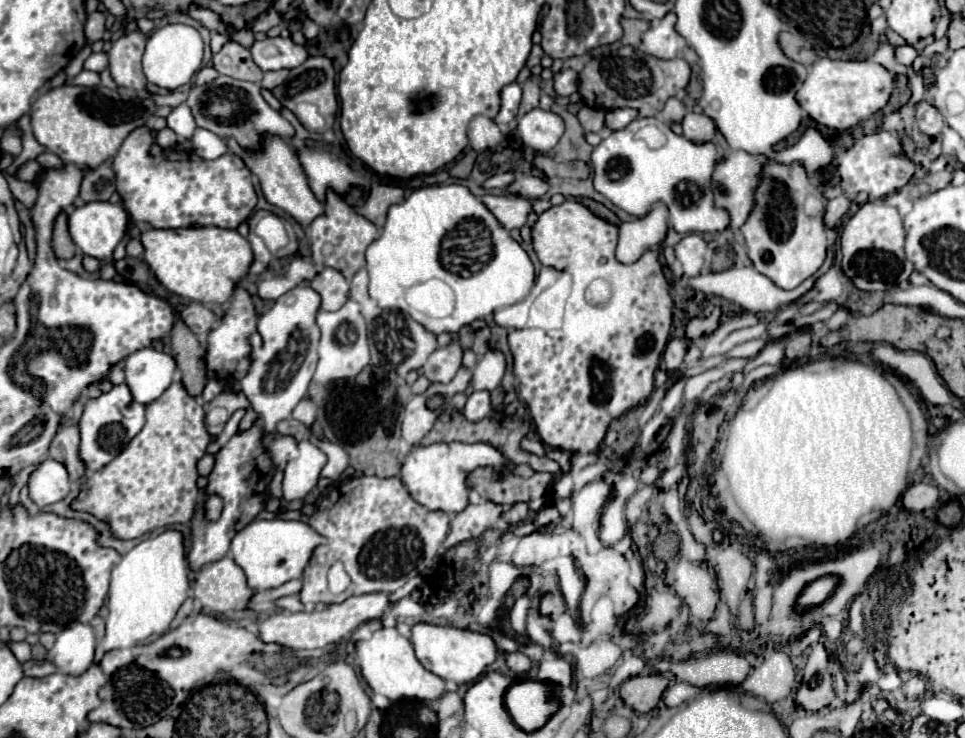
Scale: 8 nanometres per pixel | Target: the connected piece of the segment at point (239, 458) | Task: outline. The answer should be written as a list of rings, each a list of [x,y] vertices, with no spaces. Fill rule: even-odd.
[[[257,420],[249,430],[235,434],[229,444],[225,444],[217,454],[215,454],[215,466],[209,474],[209,482],[207,488],[203,492],[203,496],[197,502],[195,508],[195,516],[191,520],[191,536],[193,536],[193,546],[189,550],[189,566],[193,570],[199,570],[205,564],[217,562],[223,556],[229,554],[229,546],[233,536],[243,530],[247,524],[251,524],[259,512],[265,508],[265,500],[267,500],[267,486],[273,478],[275,466],[273,466],[273,458],[269,454],[269,450],[263,446],[263,438],[265,438],[265,430],[263,430],[263,420]],[[217,494],[219,498],[223,498],[223,514],[217,522],[209,522],[205,518],[205,500]]]

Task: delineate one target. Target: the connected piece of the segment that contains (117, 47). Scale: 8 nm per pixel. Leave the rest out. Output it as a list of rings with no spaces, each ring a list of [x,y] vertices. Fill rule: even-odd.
[[[133,30],[123,34],[113,42],[109,50],[109,70],[117,86],[143,90],[147,78],[141,70],[141,58],[147,44],[147,36],[141,30]]]

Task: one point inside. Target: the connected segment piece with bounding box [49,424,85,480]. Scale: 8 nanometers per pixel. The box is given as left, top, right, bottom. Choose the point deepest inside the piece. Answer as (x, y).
(64, 447)

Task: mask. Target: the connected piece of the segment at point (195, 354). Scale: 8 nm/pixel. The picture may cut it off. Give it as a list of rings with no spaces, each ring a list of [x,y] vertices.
[[[177,320],[171,330],[171,352],[181,372],[181,382],[189,396],[199,398],[205,384],[205,364],[203,364],[203,346],[199,344],[197,336],[185,326],[185,322]]]

